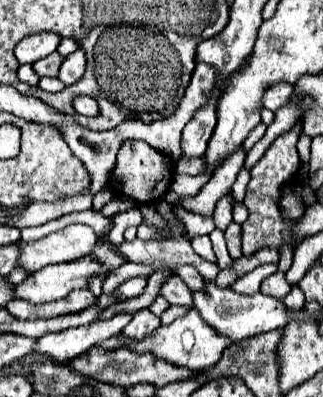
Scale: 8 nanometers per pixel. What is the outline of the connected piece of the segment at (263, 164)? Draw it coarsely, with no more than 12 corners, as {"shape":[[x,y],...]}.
{"shape":[[302,118],[250,170],[242,252],[278,248],[280,188],[300,166]]}

